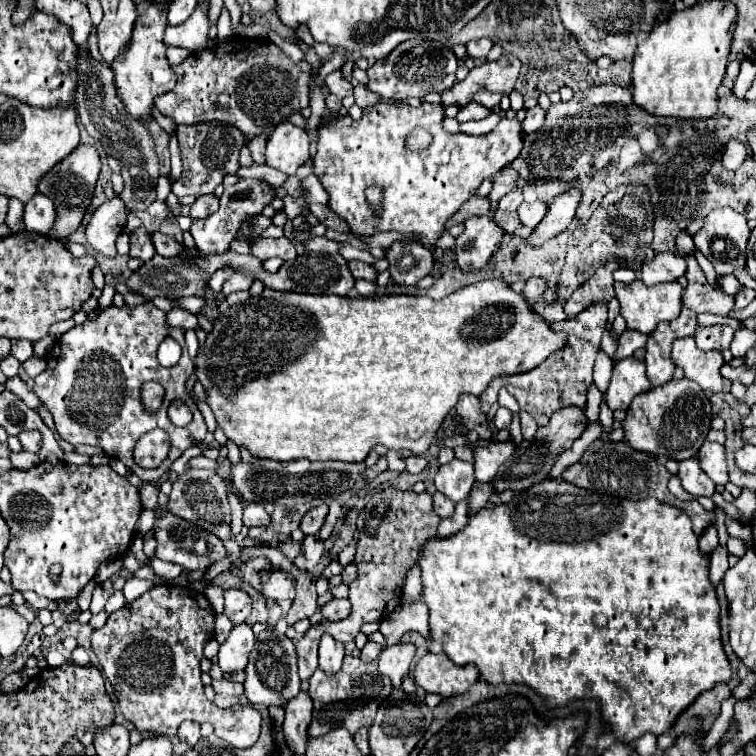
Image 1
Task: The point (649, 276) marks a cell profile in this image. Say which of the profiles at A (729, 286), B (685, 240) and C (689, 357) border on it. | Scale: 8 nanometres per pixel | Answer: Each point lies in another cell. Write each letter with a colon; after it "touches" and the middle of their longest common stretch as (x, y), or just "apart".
A: apart
B: touches (679, 254)
C: apart

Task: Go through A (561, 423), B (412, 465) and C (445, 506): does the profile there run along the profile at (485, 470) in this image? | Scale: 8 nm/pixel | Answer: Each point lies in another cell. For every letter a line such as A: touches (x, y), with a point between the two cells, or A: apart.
A: touches (502, 464)
B: apart
C: apart

